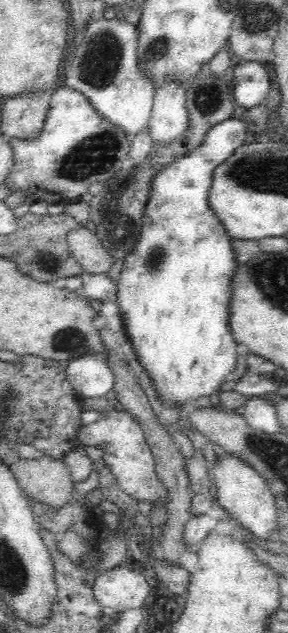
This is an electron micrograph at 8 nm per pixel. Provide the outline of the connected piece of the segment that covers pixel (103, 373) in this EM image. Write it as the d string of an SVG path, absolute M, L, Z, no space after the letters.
M83 353L70 359L65 378L80 398L105 396L112 391L114 375L102 353Z

